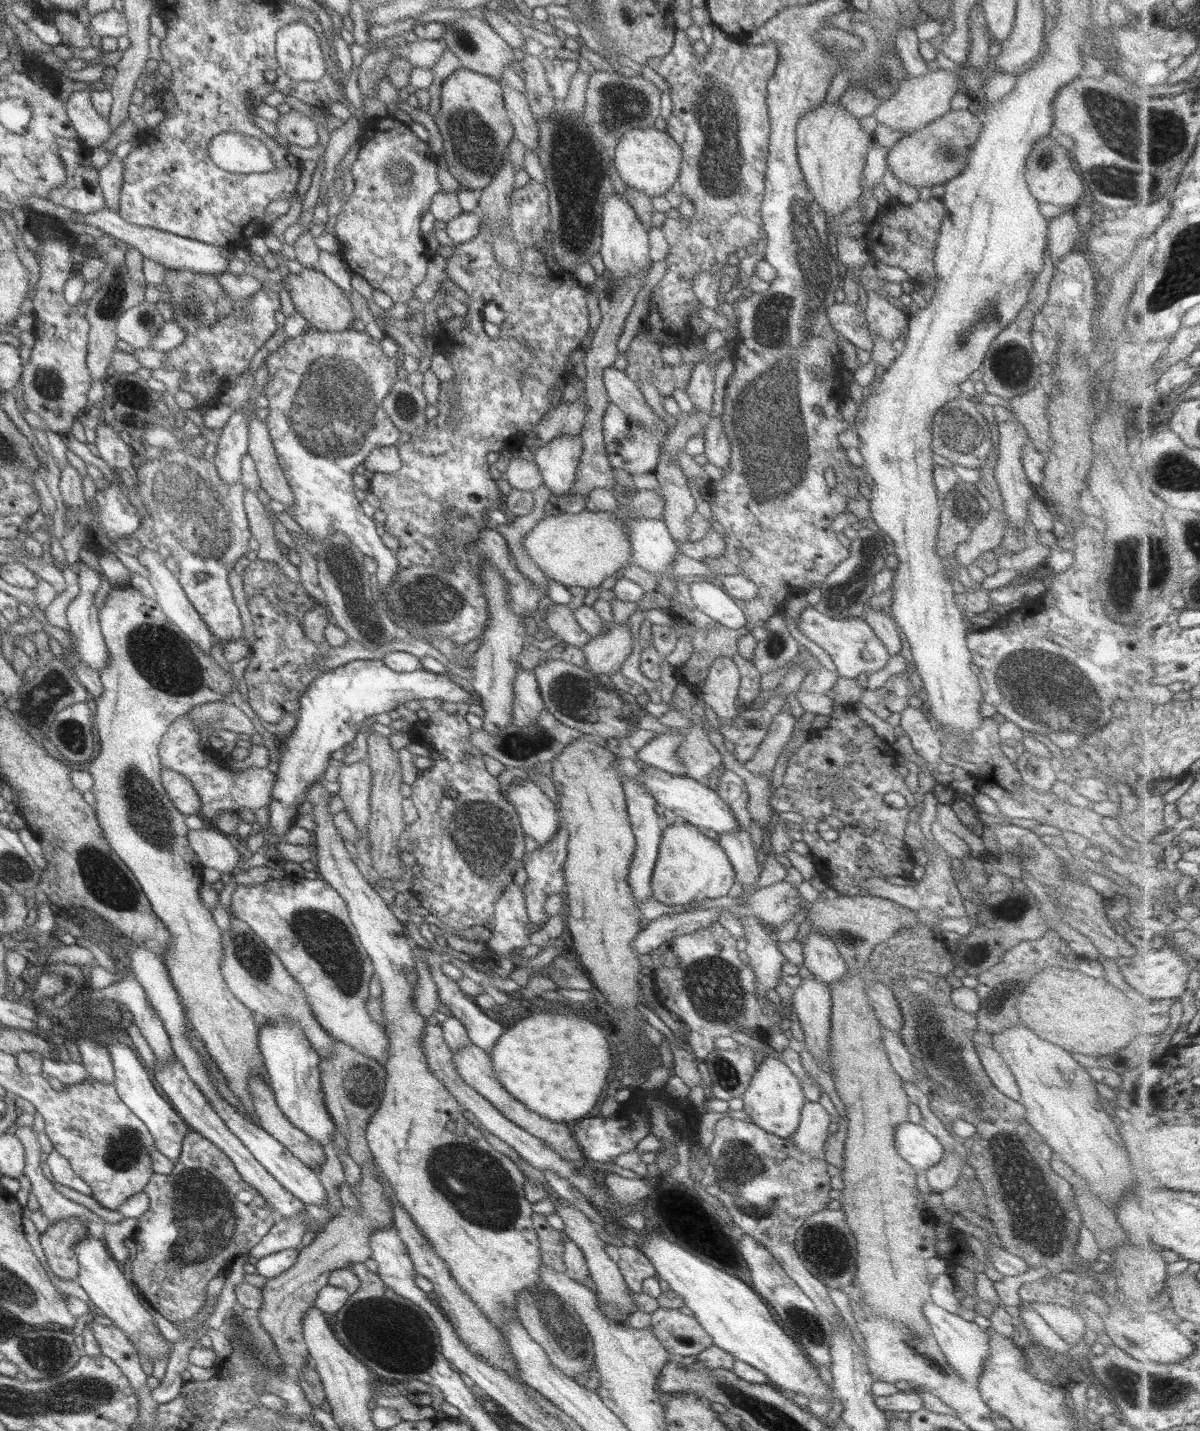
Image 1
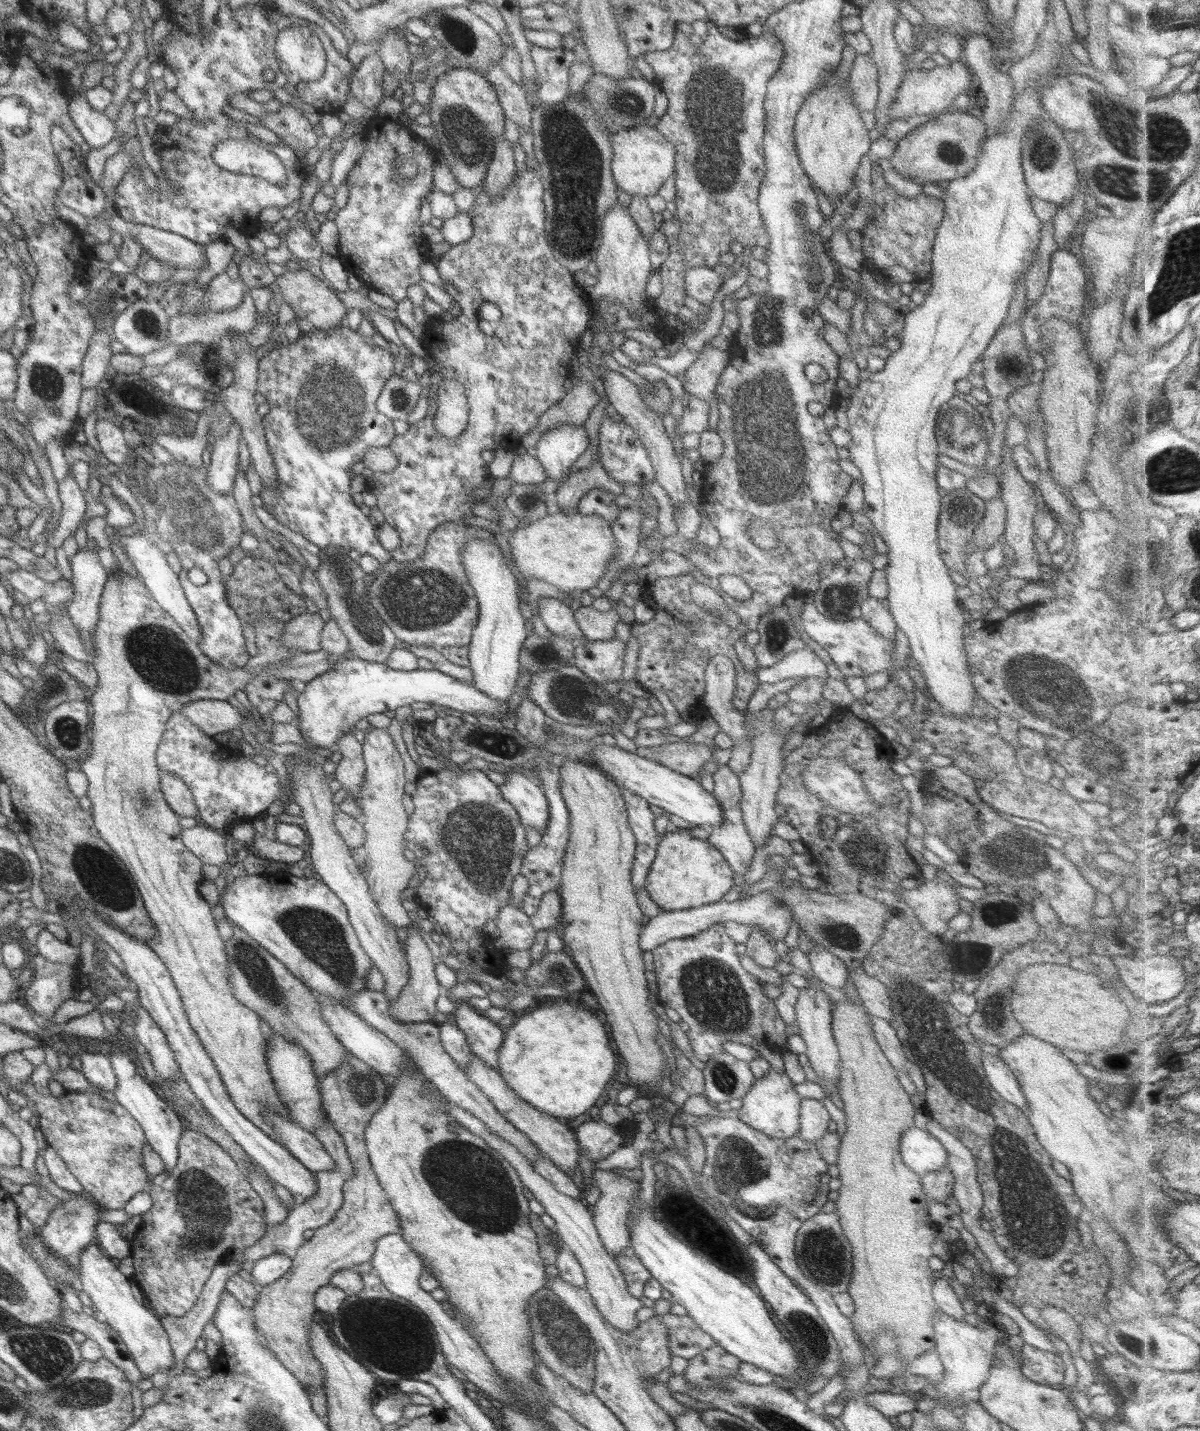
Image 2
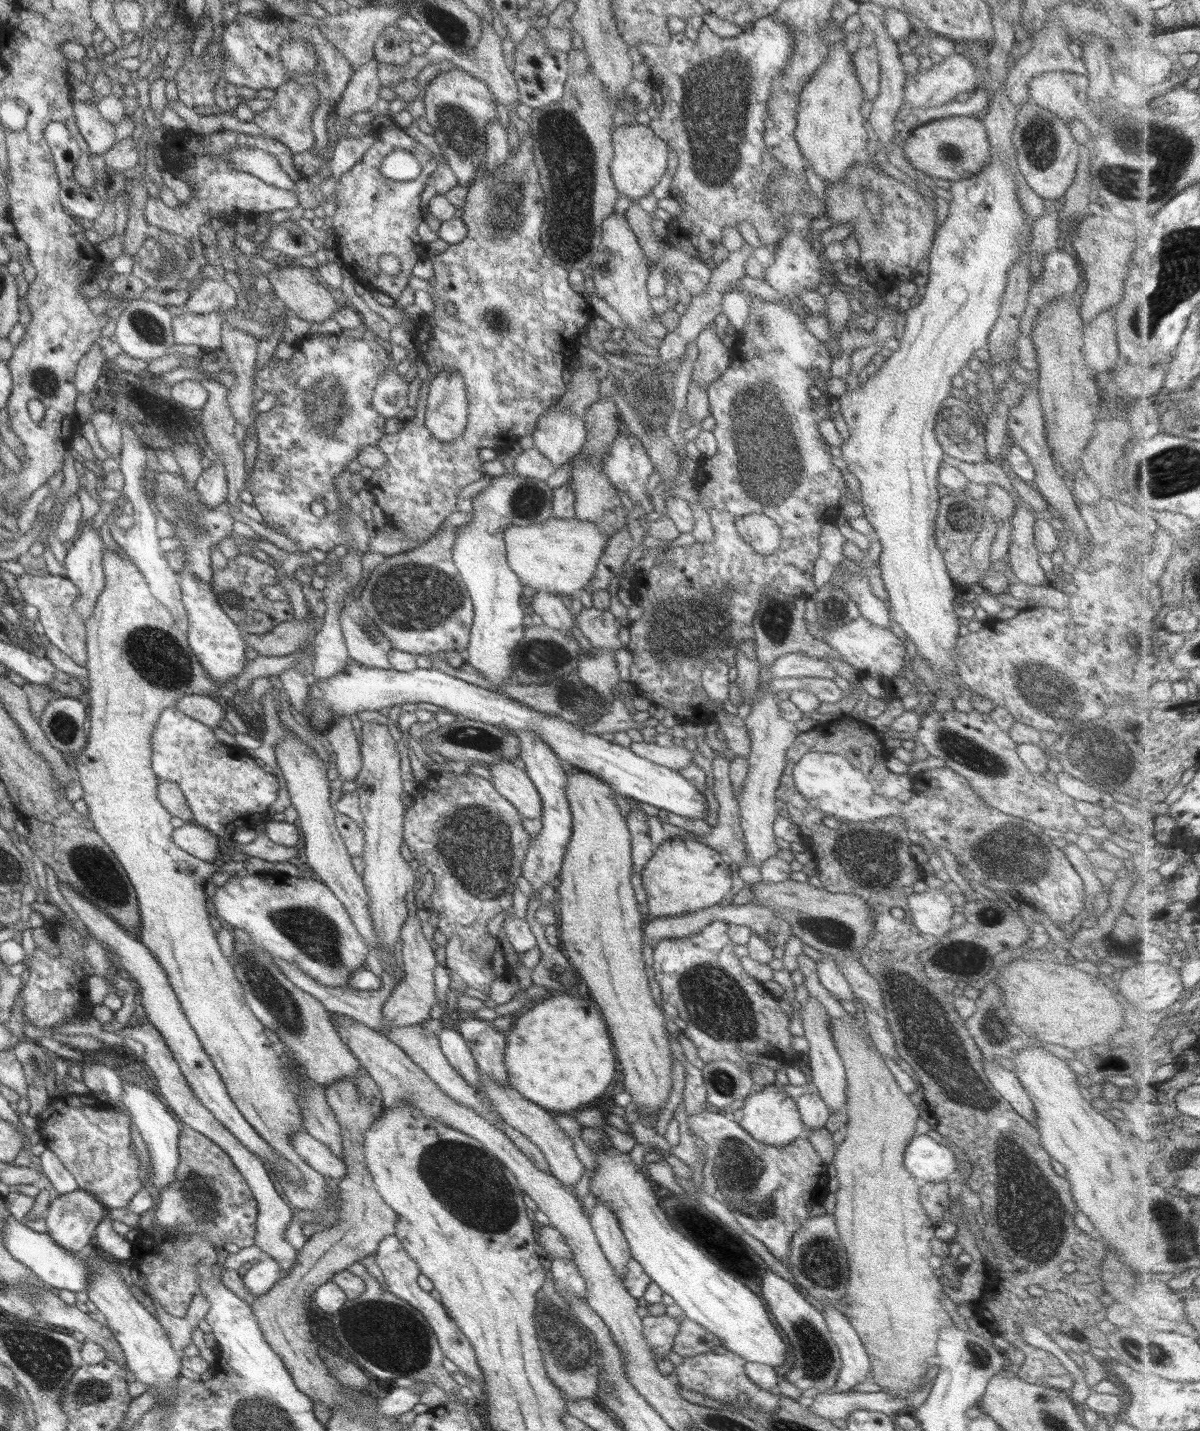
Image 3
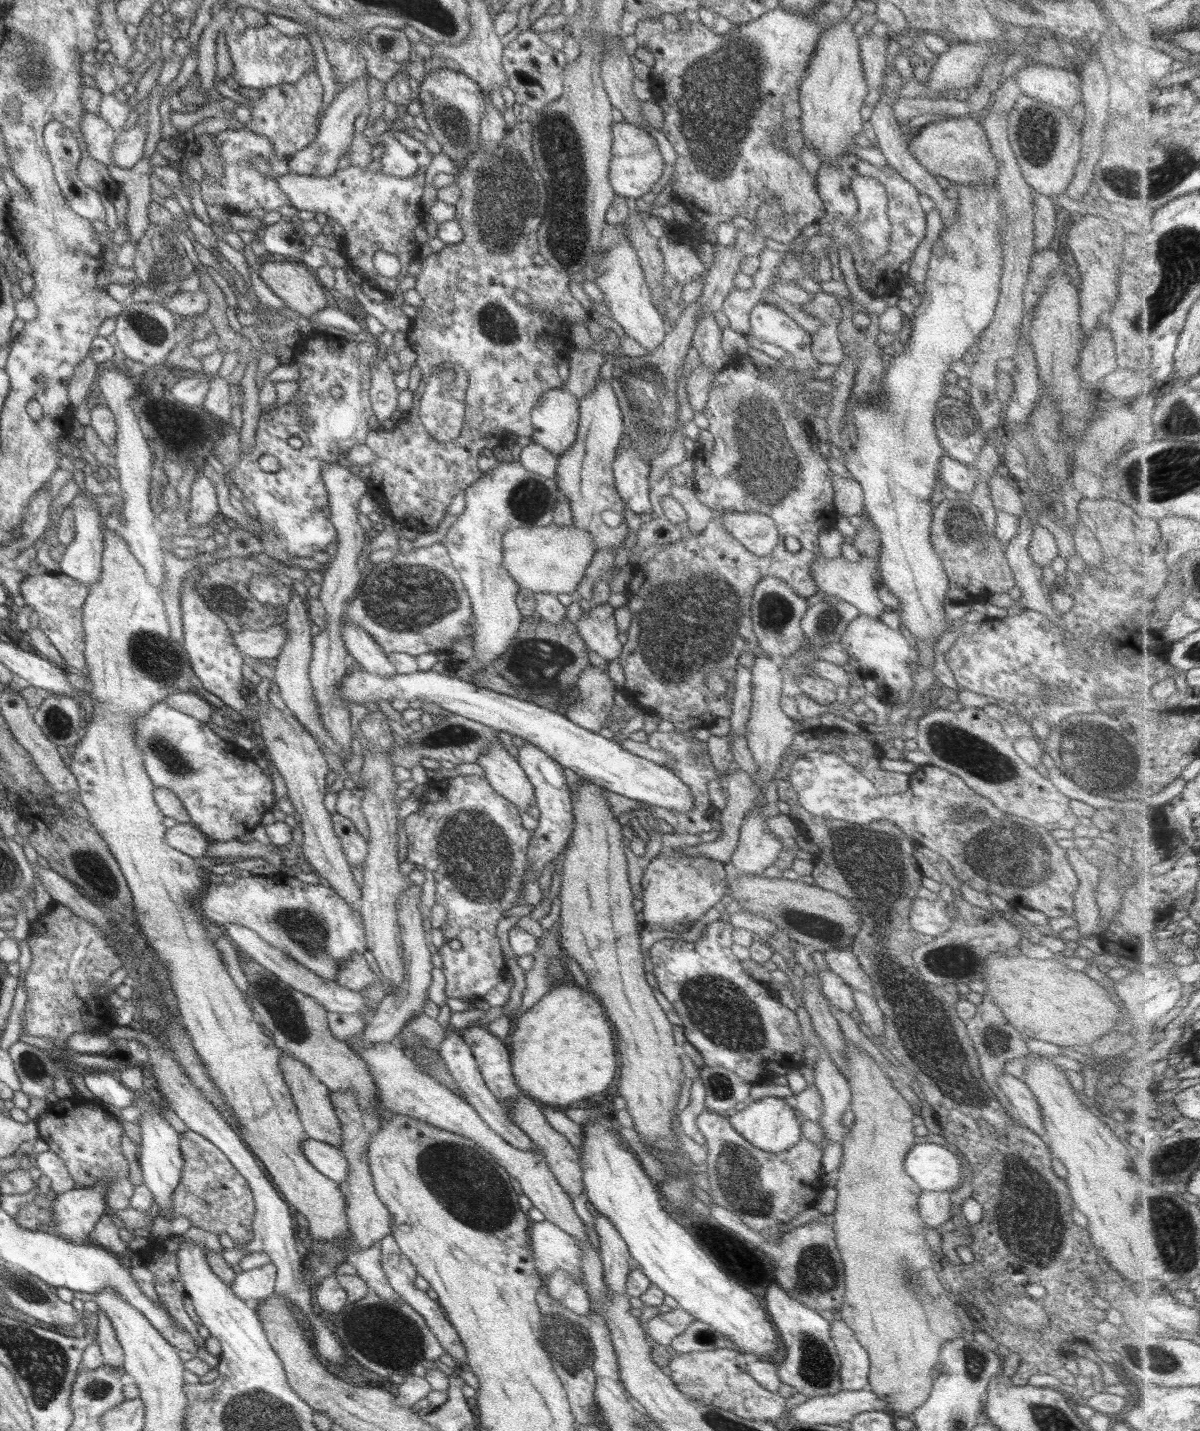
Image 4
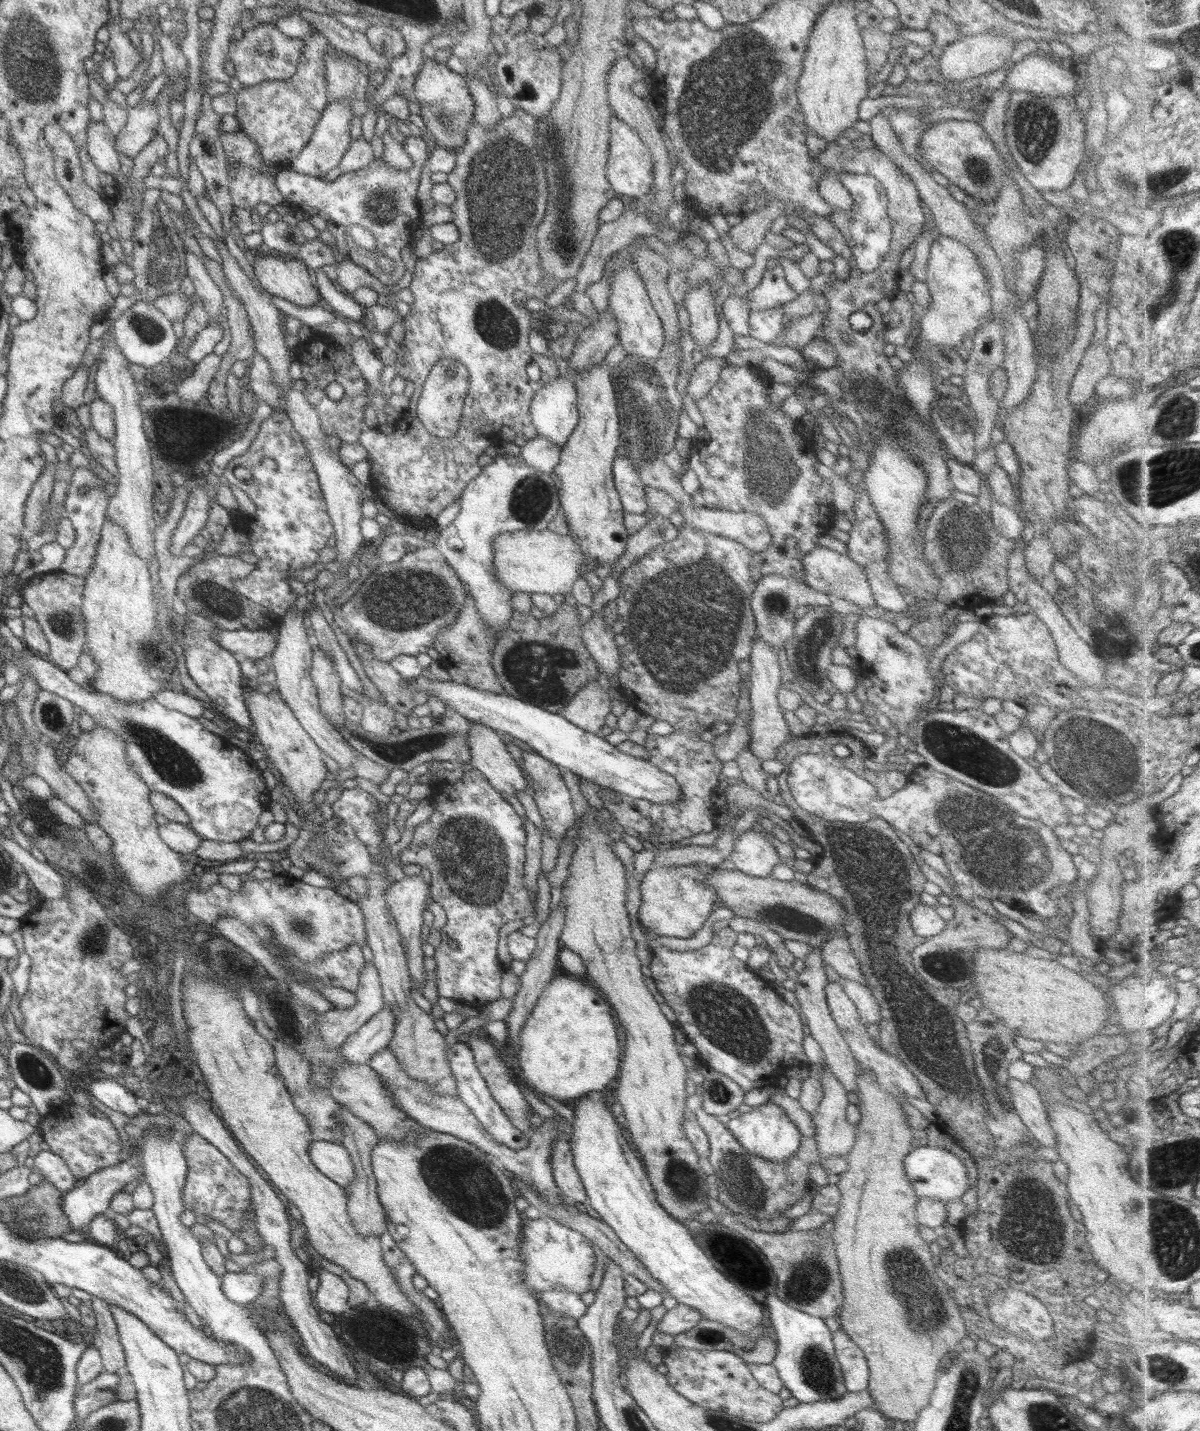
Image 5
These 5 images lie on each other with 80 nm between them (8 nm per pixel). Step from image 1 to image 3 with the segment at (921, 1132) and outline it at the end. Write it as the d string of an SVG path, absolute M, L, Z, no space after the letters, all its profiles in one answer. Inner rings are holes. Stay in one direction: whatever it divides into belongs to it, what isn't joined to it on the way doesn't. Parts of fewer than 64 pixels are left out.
M915 1134L907 1142L907 1148L903 1150L902 1165L904 1169L914 1176L919 1183L945 1181L950 1179L956 1159L950 1148L946 1148L940 1142L934 1142L925 1134Z

